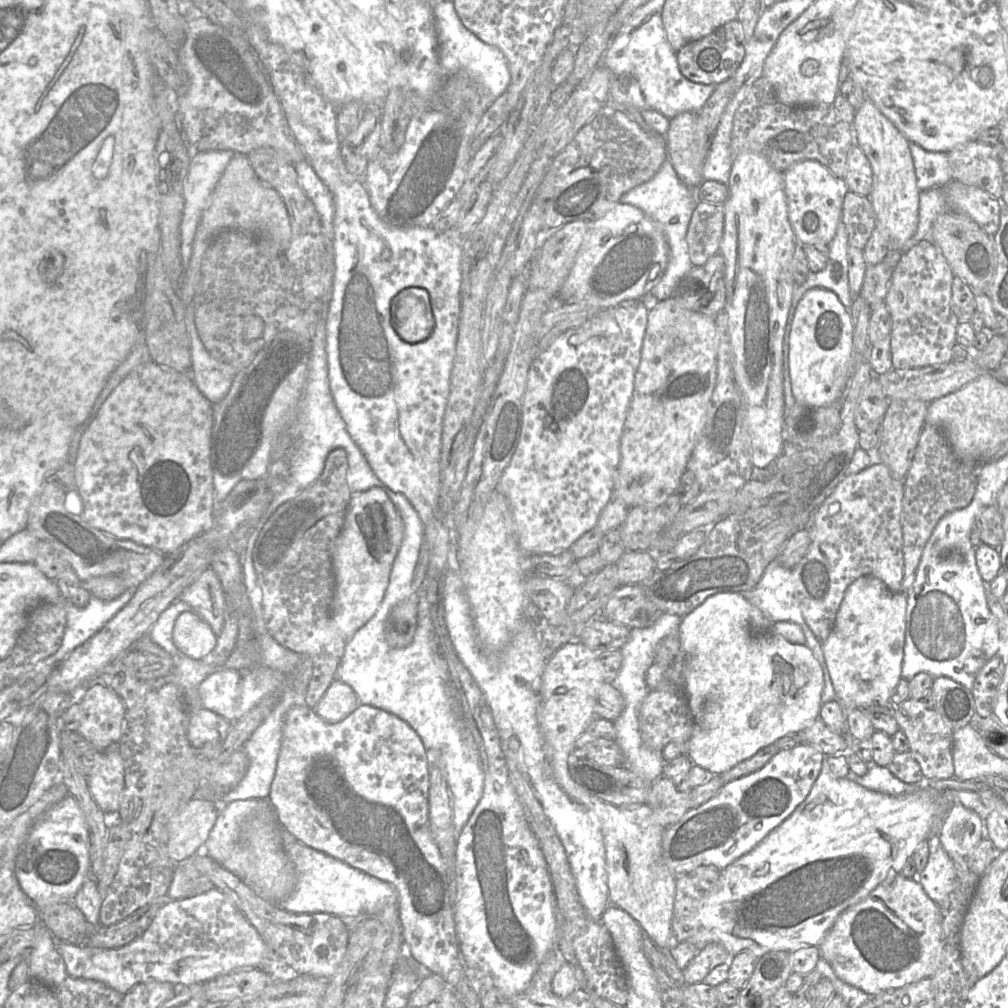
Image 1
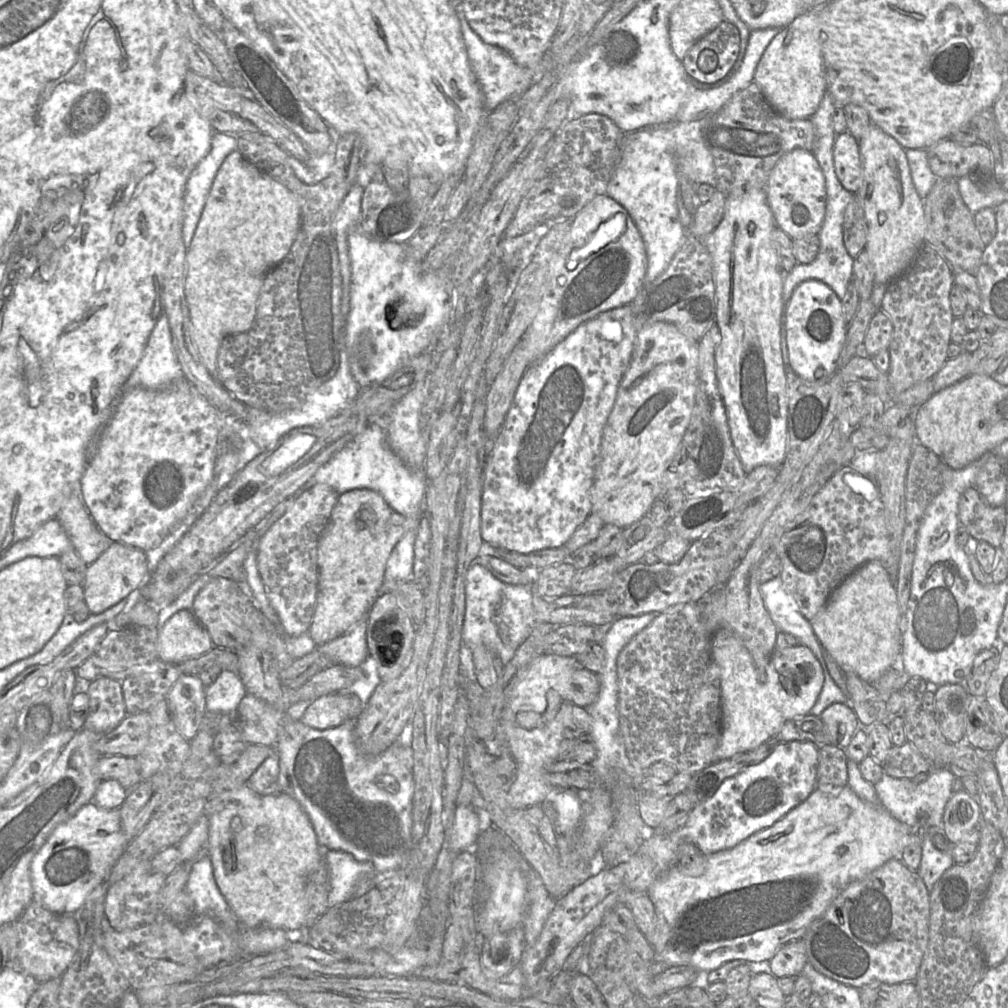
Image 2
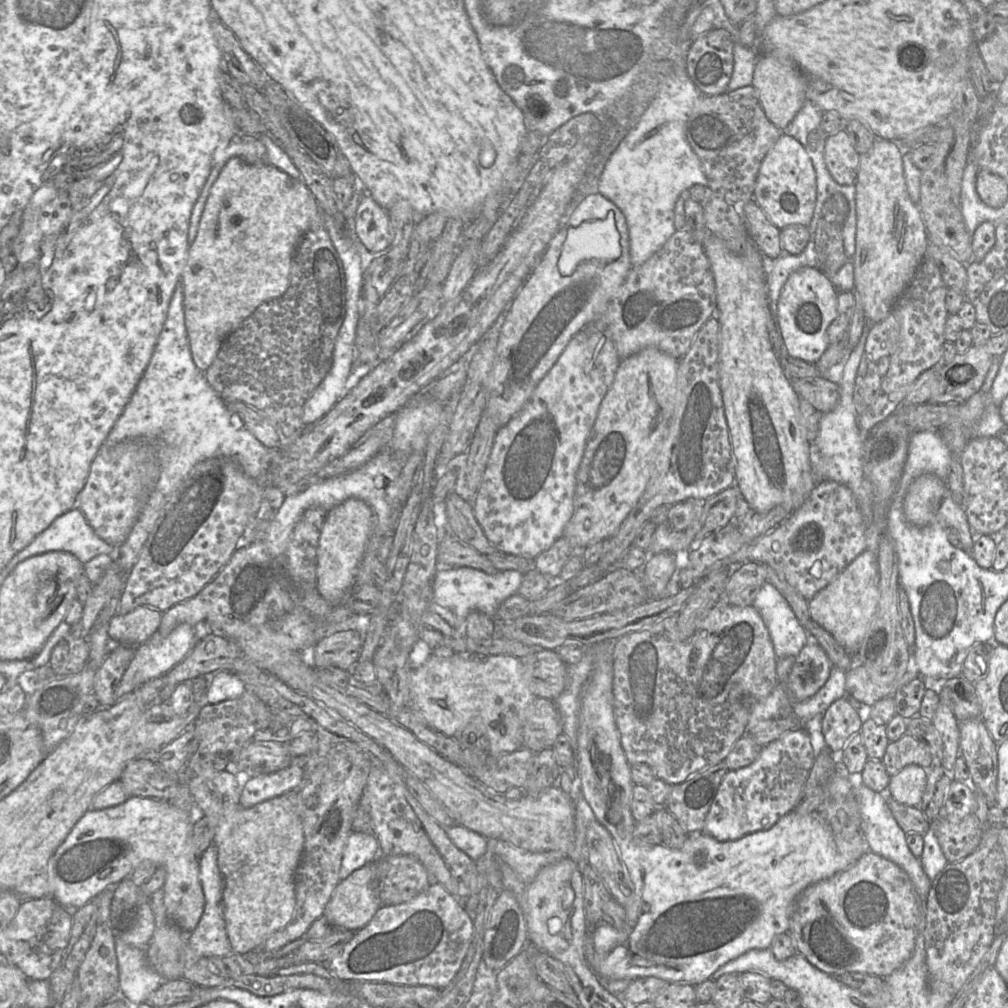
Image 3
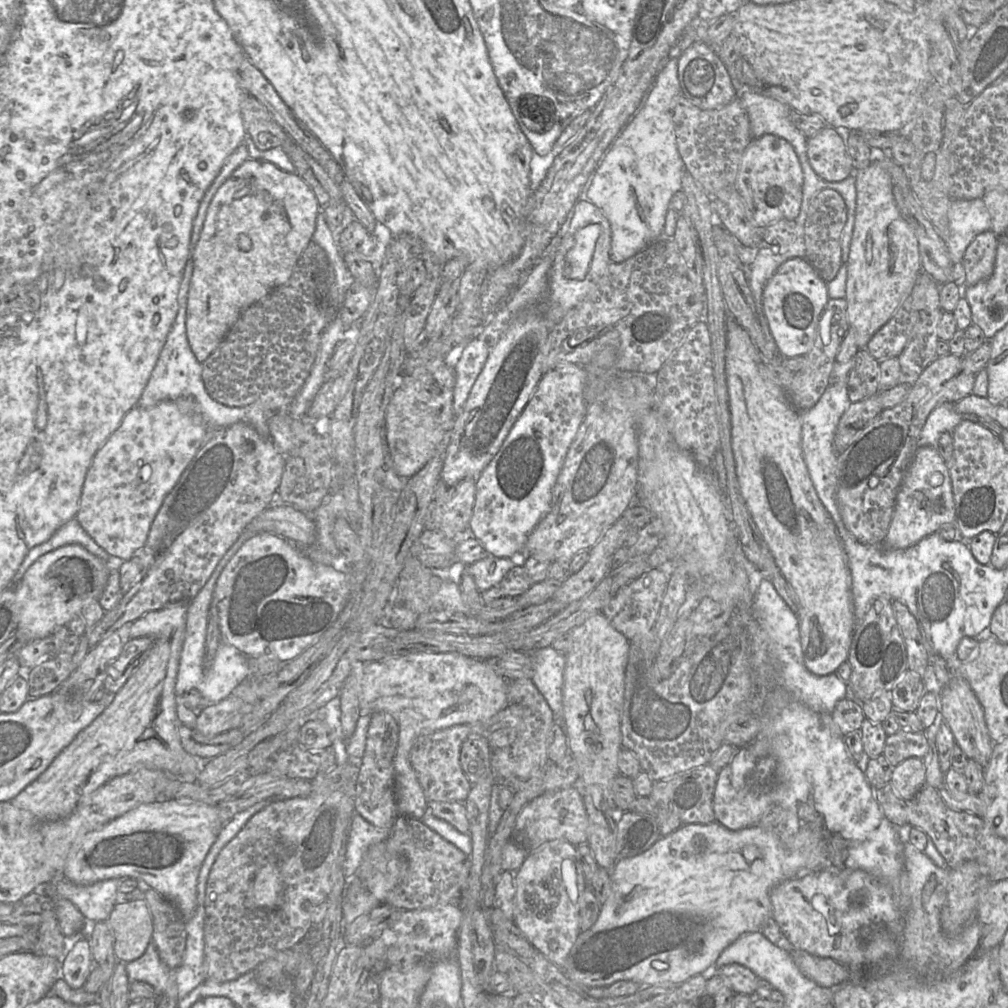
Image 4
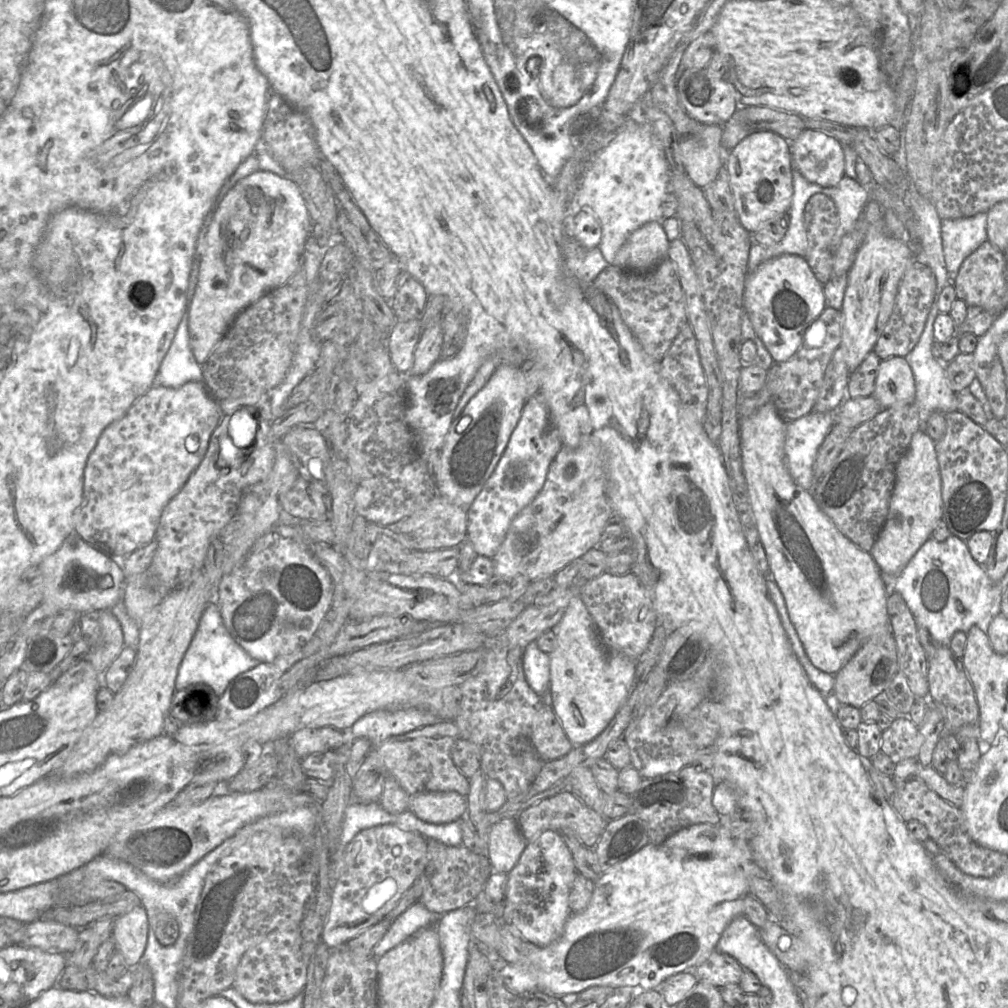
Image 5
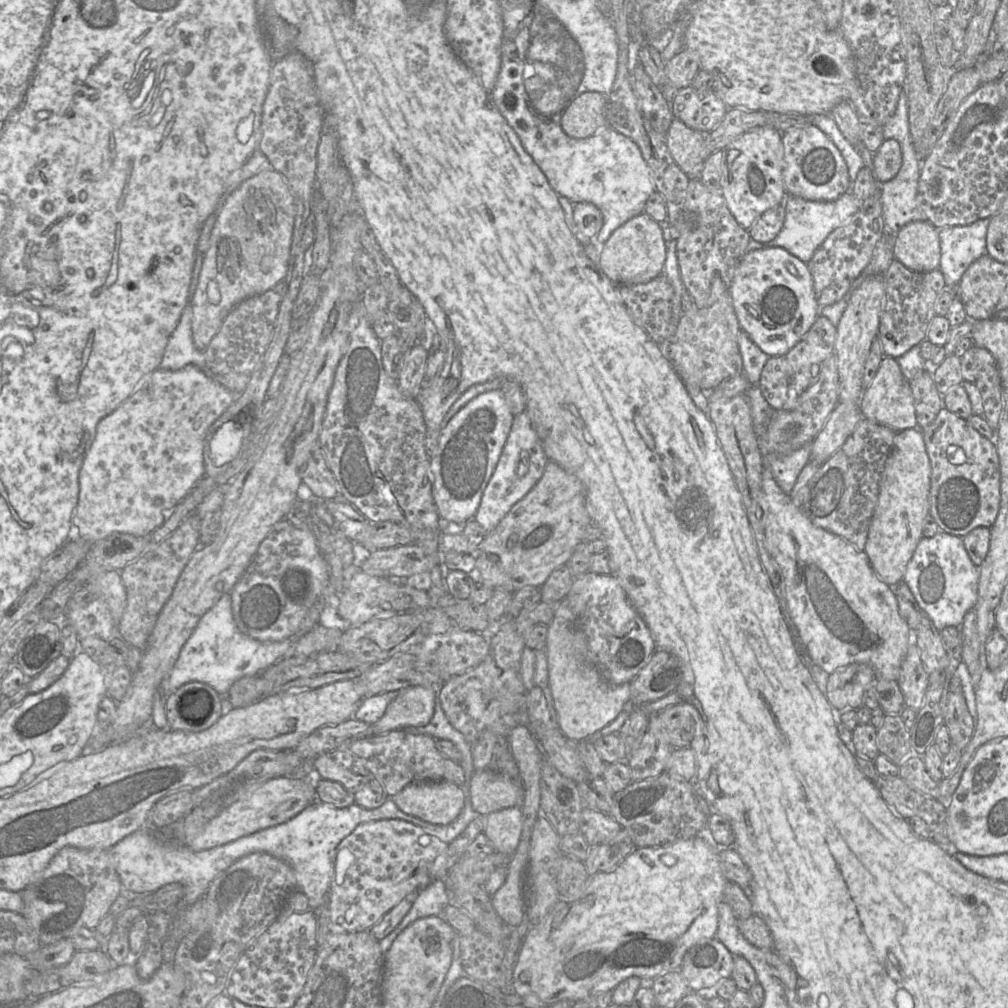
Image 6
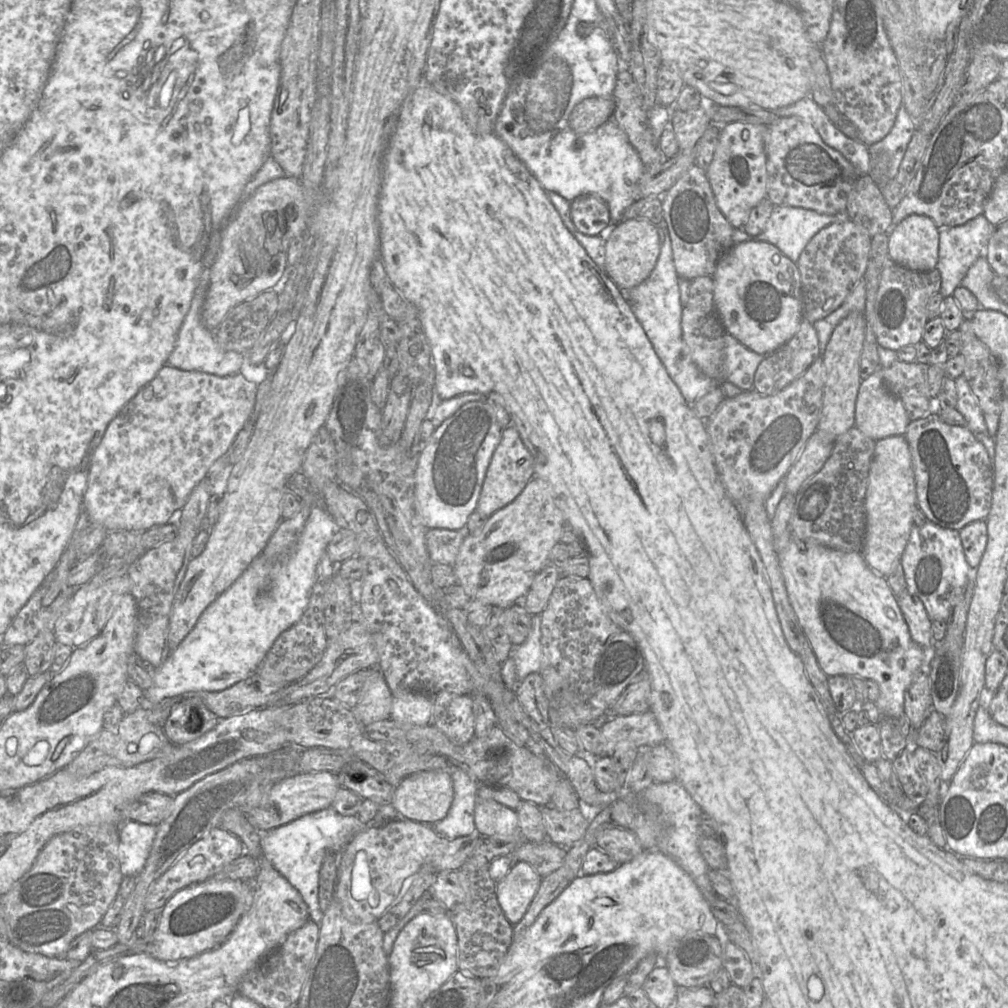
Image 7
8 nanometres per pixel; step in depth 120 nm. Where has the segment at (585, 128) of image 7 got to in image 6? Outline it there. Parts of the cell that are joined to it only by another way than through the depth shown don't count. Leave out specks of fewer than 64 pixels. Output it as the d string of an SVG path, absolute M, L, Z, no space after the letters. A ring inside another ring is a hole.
M597 92L577 97L562 115L564 132L574 139L595 135L608 125L608 98Z

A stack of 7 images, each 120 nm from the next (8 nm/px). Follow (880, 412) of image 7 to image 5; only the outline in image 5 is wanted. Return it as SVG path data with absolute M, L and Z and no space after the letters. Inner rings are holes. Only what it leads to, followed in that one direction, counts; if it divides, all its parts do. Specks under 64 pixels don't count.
M905 357L880 361L873 394L883 409L915 402L915 380Z

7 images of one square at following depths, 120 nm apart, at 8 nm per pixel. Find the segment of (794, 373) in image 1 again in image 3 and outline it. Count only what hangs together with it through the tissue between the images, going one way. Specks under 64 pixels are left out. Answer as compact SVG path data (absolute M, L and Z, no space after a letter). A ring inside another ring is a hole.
M801 267L787 278L777 303L778 323L788 355L815 364L829 346L827 328L837 316L837 295L829 278L815 267Z

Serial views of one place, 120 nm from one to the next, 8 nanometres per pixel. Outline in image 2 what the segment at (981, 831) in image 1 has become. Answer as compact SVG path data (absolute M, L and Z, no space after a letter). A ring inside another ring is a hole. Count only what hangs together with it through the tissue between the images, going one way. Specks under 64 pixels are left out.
M964 790L954 792L945 806L943 816L943 826L949 841L958 843L965 834L978 827L981 818L978 799Z

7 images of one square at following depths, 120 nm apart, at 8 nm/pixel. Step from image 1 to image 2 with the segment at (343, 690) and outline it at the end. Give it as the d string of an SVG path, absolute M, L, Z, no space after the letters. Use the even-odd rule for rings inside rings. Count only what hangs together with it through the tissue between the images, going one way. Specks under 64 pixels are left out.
M331 693L320 696L313 701L300 720L307 726L328 730L340 726L349 719L351 710L351 696L341 693Z

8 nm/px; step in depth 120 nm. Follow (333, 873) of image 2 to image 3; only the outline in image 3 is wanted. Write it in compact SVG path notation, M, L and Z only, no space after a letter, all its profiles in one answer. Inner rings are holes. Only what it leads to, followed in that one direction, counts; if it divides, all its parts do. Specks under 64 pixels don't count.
M351 831L343 850L339 880L374 862L380 852L380 843L374 834Z

